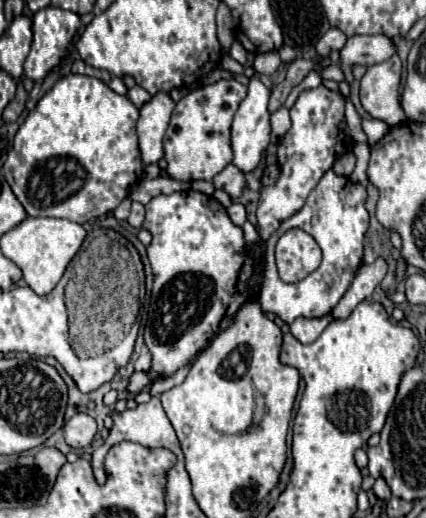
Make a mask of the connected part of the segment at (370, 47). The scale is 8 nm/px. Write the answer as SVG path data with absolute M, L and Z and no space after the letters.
M376 34L376 36L352 36L344 44L344 48L340 50L342 68L344 68L346 78L348 76L352 78L350 68L354 64L372 66L372 64L388 60L392 54L396 54L396 44L392 42L392 38L388 38L384 34Z

